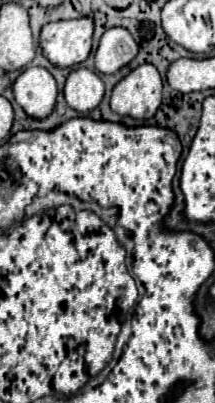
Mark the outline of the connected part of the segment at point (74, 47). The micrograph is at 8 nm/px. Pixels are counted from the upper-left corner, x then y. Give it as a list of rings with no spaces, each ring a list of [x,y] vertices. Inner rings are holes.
[[[81,17],[73,21],[47,23],[41,29],[39,45],[43,55],[55,67],[73,67],[83,63],[91,53],[93,19]]]

